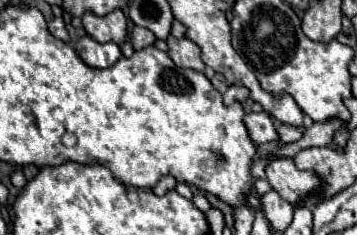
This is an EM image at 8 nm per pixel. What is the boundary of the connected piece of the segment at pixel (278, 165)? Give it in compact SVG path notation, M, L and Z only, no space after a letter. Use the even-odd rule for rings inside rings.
M273 159L265 167L271 187L289 203L297 205L309 191L319 189L321 181L311 171L299 171L293 159Z

